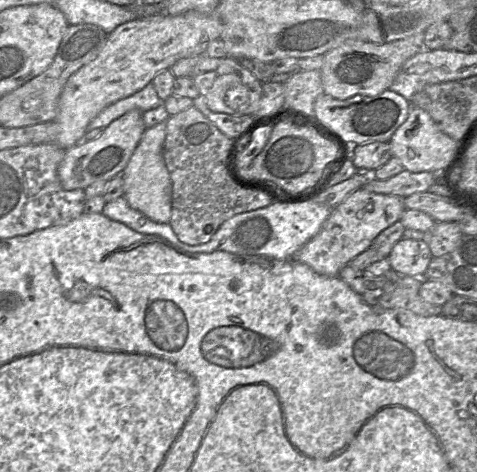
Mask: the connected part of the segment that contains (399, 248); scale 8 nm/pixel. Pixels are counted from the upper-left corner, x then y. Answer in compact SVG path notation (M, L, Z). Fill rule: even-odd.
M401 239L388 255L392 270L400 275L423 278L433 256L424 240Z

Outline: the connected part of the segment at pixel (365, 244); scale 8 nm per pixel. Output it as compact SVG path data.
M363 187L355 190L332 209L320 231L288 259L306 264L322 276L338 276L352 259L371 246L383 230L400 221L406 210L404 199L397 195L370 192Z

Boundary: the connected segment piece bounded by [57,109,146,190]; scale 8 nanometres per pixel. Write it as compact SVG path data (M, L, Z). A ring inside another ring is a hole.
M130 110L113 120L94 140L83 140L67 149L57 169L63 189L85 189L96 181L108 181L114 176L122 174L146 129L142 114L141 110Z

